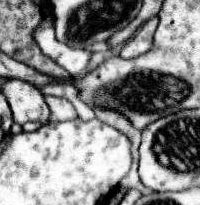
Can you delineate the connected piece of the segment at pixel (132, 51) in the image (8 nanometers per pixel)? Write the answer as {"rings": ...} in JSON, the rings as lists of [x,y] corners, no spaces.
{"rings":[[[157,16],[151,18],[151,20],[147,20],[147,22],[133,34],[133,38],[127,40],[127,44],[121,48],[119,56],[121,56],[121,58],[135,58],[135,56],[139,56],[139,54],[151,50],[151,38],[153,38],[153,32],[157,30],[157,22],[159,22]]]}

